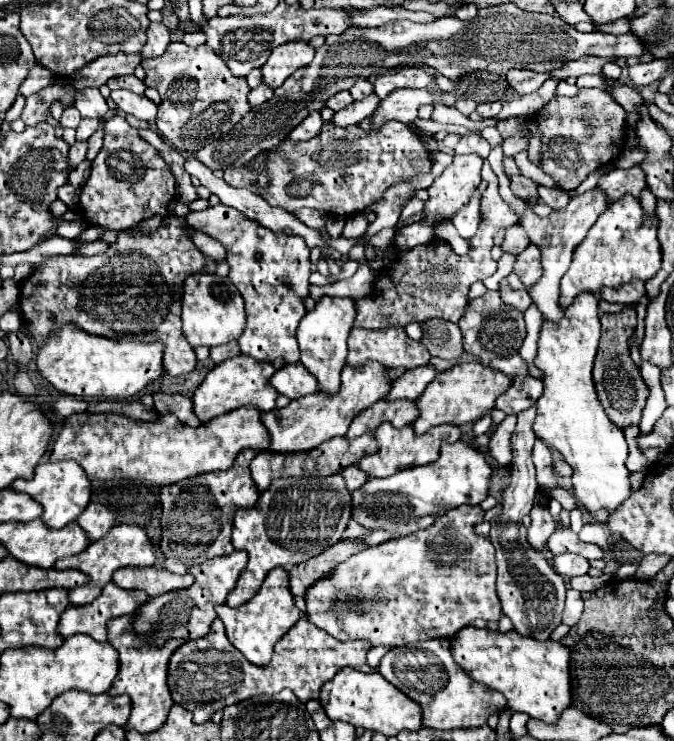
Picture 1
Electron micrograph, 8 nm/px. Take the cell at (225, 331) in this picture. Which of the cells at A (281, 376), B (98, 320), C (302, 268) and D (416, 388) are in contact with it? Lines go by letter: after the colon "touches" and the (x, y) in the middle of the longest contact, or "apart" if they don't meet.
A: apart
B: touches (181, 306)
C: touches (244, 305)
D: apart

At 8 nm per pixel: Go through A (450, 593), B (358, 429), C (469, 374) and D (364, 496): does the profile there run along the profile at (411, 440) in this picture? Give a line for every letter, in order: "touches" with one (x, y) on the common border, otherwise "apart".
A: apart
B: touches (392, 425)
C: touches (432, 428)
D: touches (417, 465)

